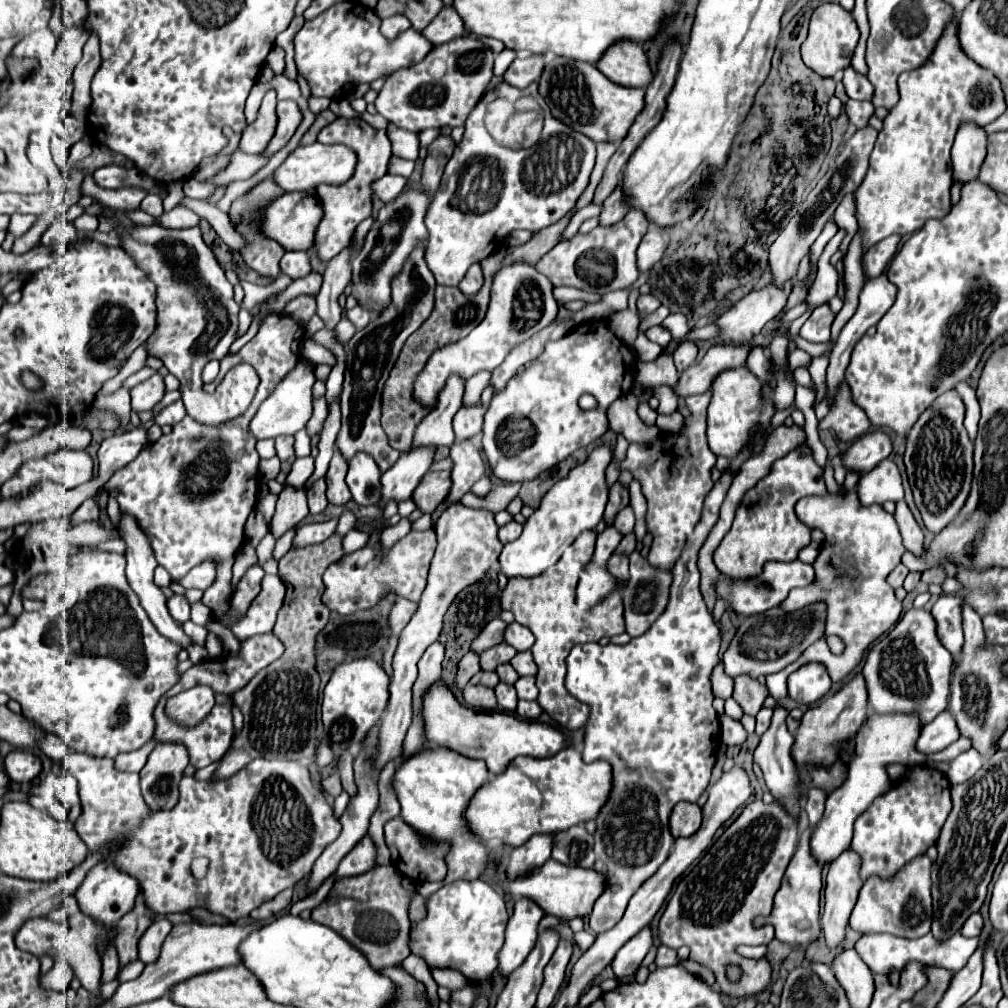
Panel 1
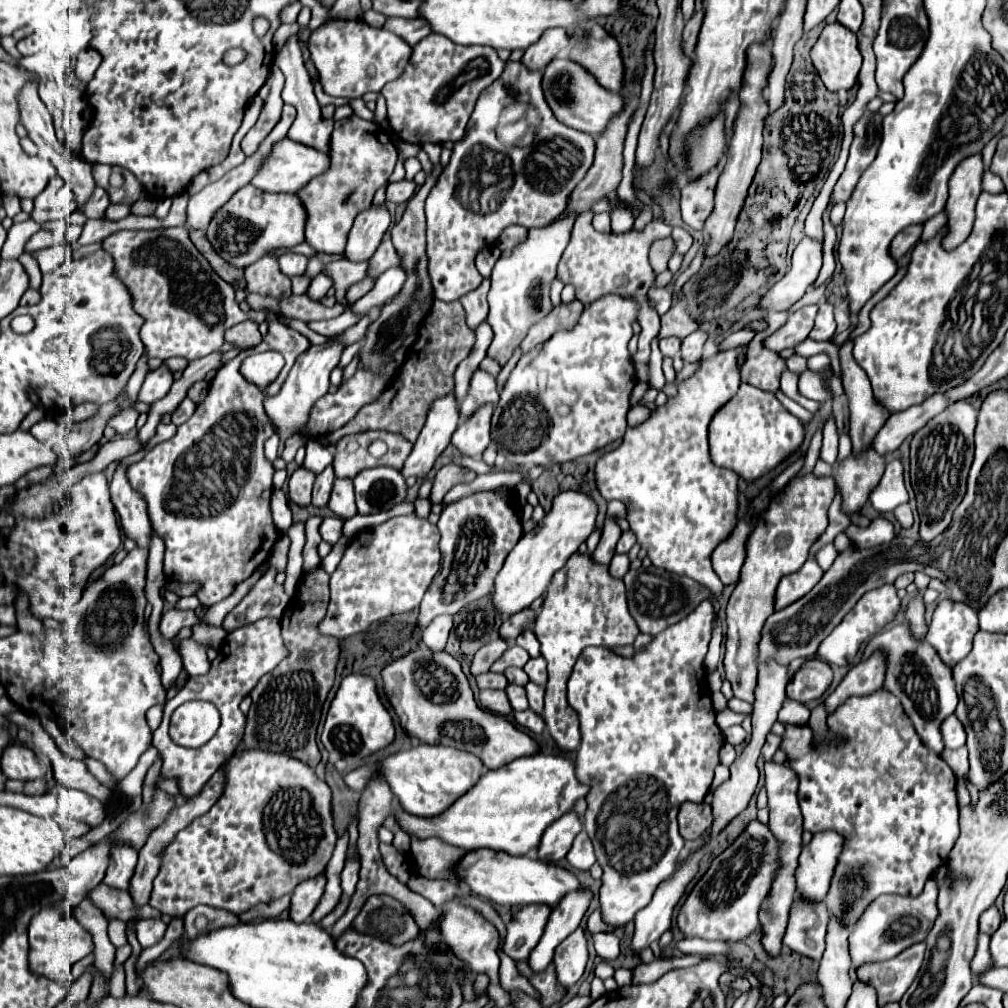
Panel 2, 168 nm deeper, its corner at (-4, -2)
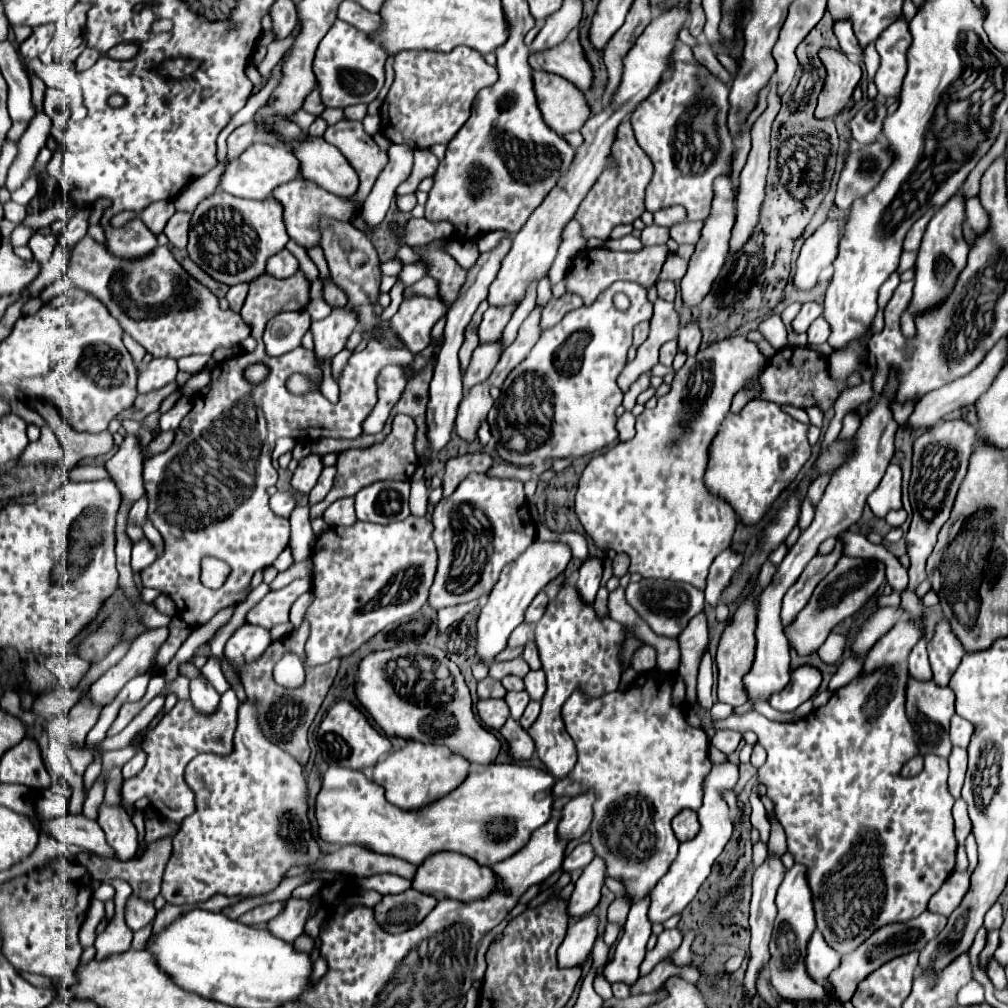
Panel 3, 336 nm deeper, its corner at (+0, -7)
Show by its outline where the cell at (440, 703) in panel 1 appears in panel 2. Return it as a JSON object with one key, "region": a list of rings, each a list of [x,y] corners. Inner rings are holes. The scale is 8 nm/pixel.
{"region":[[[421,648],[391,662],[383,670],[383,688],[409,736],[415,736],[425,744],[443,744],[467,750],[479,756],[487,770],[497,770],[515,758],[539,752],[539,744],[525,732],[517,730],[507,718],[475,706],[471,686],[461,672],[461,664],[447,652],[433,654],[429,648]]]}

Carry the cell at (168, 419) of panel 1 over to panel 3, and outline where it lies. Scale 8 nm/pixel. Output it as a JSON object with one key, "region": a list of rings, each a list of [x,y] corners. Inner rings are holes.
{"region":[[[181,397],[167,413],[161,415],[161,421],[159,421],[159,431],[169,431],[169,429],[175,429],[181,419],[191,411],[191,397]]]}

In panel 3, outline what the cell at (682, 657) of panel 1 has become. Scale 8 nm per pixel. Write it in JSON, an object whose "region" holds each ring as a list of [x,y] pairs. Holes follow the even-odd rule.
{"region":[[[657,669],[639,675],[625,693],[613,691],[599,699],[587,699],[579,691],[573,693],[563,707],[563,717],[575,741],[579,761],[565,779],[553,785],[553,795],[573,797],[587,789],[595,791],[591,845],[595,853],[607,861],[607,875],[623,879],[629,897],[645,897],[677,857],[679,841],[671,831],[671,819],[683,809],[697,811],[701,807],[703,779],[711,769],[705,731],[689,727],[683,709],[671,705],[671,673],[661,673]]]}

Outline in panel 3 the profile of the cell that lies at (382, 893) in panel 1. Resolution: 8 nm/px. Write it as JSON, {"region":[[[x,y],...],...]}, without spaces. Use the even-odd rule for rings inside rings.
{"region":[[[407,889],[399,895],[385,895],[375,907],[375,919],[387,933],[403,933],[419,925],[437,905],[437,899]]]}

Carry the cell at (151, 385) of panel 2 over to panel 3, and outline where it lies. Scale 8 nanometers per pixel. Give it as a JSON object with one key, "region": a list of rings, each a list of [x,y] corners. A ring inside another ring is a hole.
{"region":[[[153,359],[147,365],[139,367],[139,393],[149,393],[155,389],[165,387],[167,383],[175,381],[177,375],[177,361],[175,359]]]}

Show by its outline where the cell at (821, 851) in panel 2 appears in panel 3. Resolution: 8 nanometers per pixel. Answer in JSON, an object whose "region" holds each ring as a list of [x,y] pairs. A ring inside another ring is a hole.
{"region":[[[793,865],[785,873],[785,879],[777,891],[777,917],[773,923],[773,935],[769,941],[769,983],[783,999],[815,999],[823,997],[825,989],[821,983],[813,981],[805,967],[807,943],[815,931],[815,911],[811,903],[811,891],[805,881],[805,867]]]}

